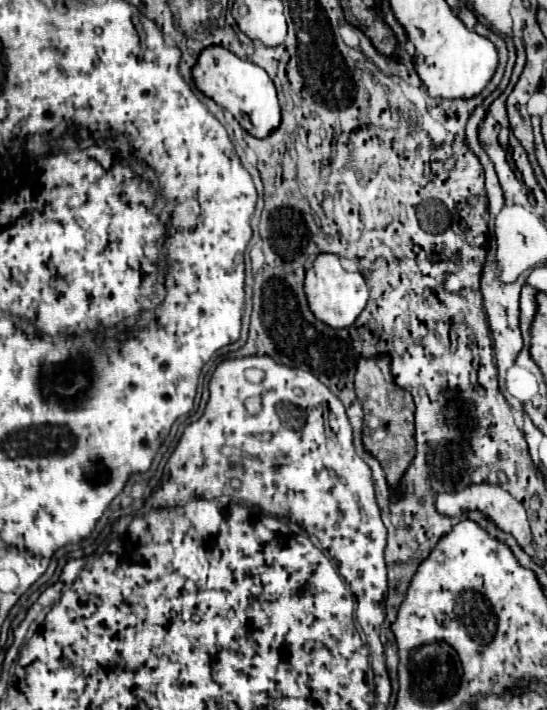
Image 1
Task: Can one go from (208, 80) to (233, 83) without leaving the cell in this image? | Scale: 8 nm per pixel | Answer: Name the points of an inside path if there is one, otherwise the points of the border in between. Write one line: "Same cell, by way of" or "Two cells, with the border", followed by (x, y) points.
Same cell, by way of (214, 78), (222, 84)

